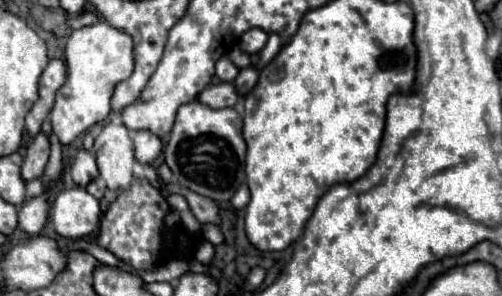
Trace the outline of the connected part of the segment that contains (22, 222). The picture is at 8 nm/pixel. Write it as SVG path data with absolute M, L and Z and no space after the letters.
M43 191L41 195L27 199L19 207L19 227L17 229L21 233L29 233L29 237L35 237L37 233L43 231L47 213L49 213L49 199L47 199L47 191Z

